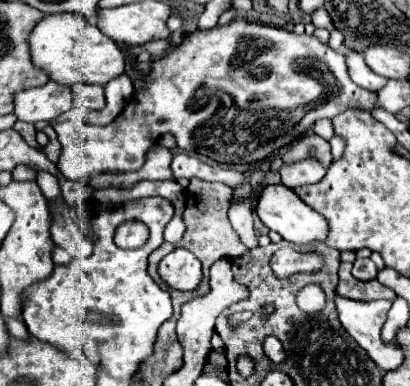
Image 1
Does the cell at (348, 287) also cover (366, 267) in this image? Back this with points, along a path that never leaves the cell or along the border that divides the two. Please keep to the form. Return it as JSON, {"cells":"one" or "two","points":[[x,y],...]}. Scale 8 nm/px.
{"cells":"two","points":[[353,263],[352,274],[354,275],[354,278],[356,280],[360,280],[360,282],[369,282],[370,280],[377,279]]}

